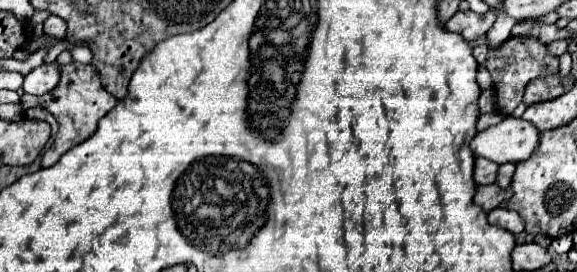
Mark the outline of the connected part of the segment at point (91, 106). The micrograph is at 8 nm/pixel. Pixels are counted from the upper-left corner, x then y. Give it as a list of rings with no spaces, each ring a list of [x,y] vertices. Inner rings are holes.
[[[71,62],[67,66],[61,66],[61,80],[59,84],[47,92],[45,96],[23,96],[21,98],[21,108],[33,108],[33,106],[43,106],[47,108],[57,124],[57,136],[53,140],[53,146],[43,154],[41,158],[41,168],[53,166],[67,150],[71,150],[73,146],[81,144],[83,140],[87,140],[95,130],[97,130],[97,122],[117,104],[117,98],[113,98],[99,82],[99,74],[91,64],[79,64],[79,62]]]

